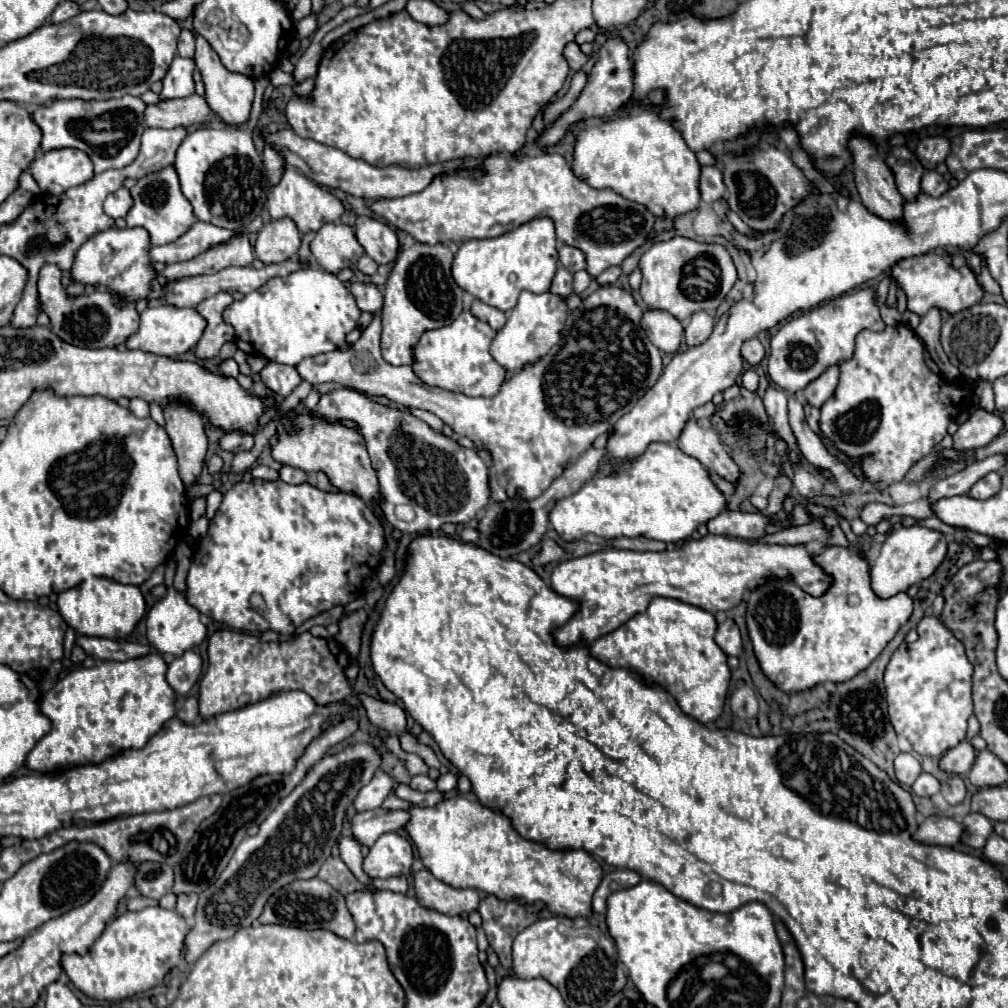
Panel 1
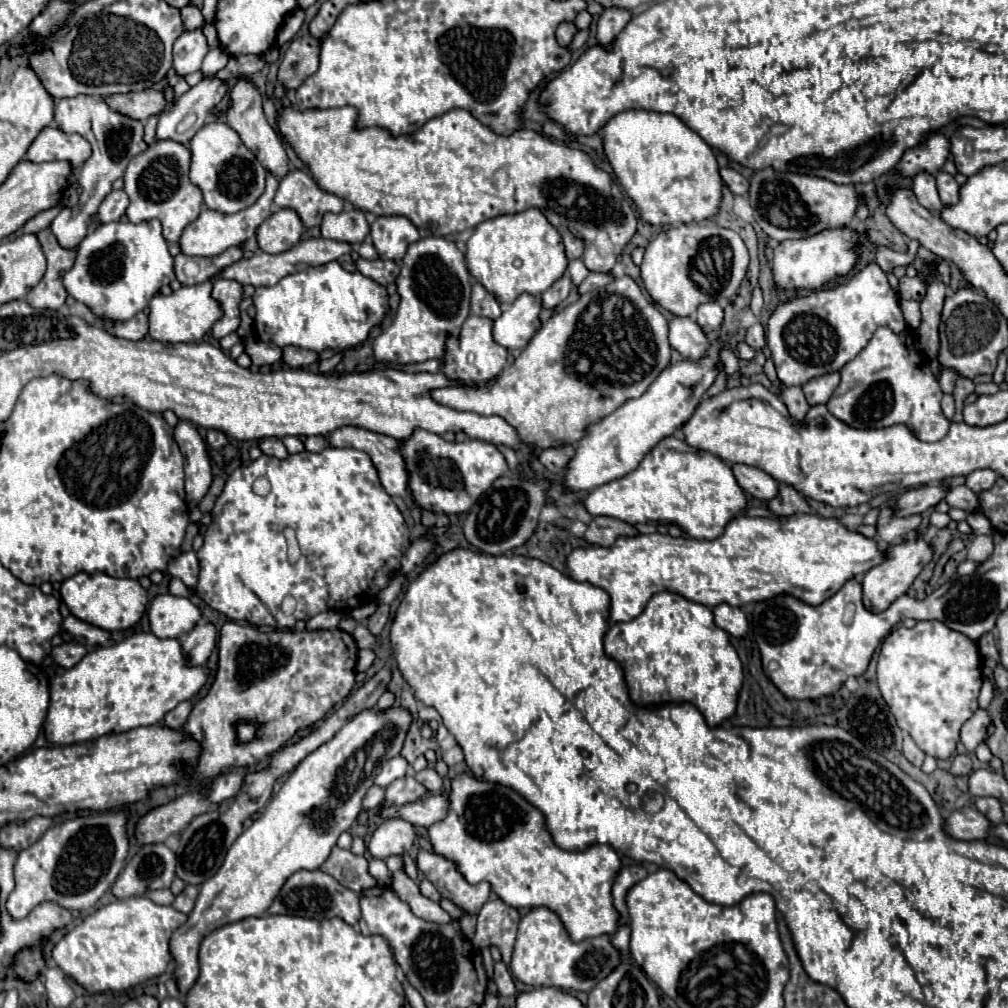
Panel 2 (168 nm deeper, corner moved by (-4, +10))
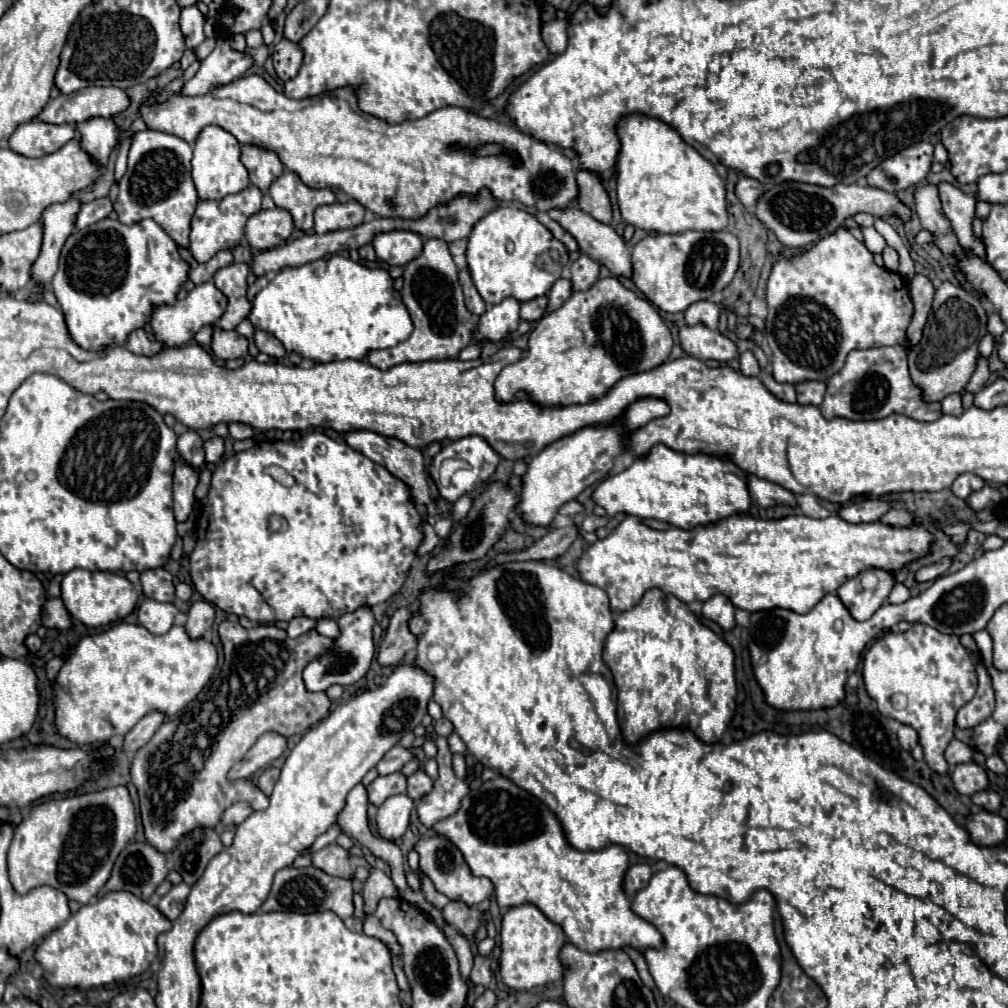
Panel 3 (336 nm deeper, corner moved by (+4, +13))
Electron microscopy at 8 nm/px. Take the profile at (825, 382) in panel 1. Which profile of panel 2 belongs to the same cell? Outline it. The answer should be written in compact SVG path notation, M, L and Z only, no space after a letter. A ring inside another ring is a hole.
M830 372L824 376L818 376L816 380L810 380L808 384L802 386L806 400L810 406L814 404L826 404L828 398L834 394L836 386L840 384L840 374L838 372Z

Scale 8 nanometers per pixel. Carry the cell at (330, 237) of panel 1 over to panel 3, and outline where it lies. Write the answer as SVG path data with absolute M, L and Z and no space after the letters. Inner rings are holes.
M358 201L320 205L314 213L314 231L318 235L338 229L350 229L364 221L366 209Z

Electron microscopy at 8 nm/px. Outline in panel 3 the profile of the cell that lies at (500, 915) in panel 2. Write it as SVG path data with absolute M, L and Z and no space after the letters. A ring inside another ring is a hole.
M450 901L442 913L444 921L448 921L448 925L454 929L460 929L460 933L464 933L470 941L474 941L474 931L480 927L480 923L484 923L482 913L478 909L468 909L468 905L462 901Z

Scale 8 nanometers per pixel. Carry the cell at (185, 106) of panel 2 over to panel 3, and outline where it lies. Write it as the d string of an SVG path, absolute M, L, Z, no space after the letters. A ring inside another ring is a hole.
M222 35L216 39L214 51L200 63L198 73L180 89L180 93L204 95L216 85L224 85L242 77L252 65L254 65L252 55L232 49L230 39Z

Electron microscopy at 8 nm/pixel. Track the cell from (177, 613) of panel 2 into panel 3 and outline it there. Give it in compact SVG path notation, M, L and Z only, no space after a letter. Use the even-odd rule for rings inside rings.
M144 599L138 607L138 621L144 625L150 633L162 635L174 625L174 615L178 609L172 603L160 603L154 599Z

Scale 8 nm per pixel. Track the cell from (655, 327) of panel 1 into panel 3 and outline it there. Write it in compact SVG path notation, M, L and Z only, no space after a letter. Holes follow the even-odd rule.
M706 325L682 327L680 329L682 349L696 359L716 359L720 363L738 359L738 347L726 335L716 329L708 329Z

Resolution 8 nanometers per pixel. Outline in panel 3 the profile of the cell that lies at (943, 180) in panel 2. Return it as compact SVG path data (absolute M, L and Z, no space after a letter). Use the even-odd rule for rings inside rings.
M940 183L938 191L940 191L942 209L944 209L946 217L950 219L960 245L964 249L968 249L970 253L978 255L982 261L986 261L984 241L982 241L982 237L976 237L974 229L972 229L972 221L974 221L974 213L976 213L976 197L962 193L958 187L954 187L950 183Z

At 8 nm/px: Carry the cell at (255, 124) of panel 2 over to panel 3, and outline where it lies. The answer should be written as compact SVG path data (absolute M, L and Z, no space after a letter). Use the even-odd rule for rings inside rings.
M242 145L242 163L248 169L252 185L256 185L262 193L266 193L272 181L284 171L284 165L276 153L254 145Z

